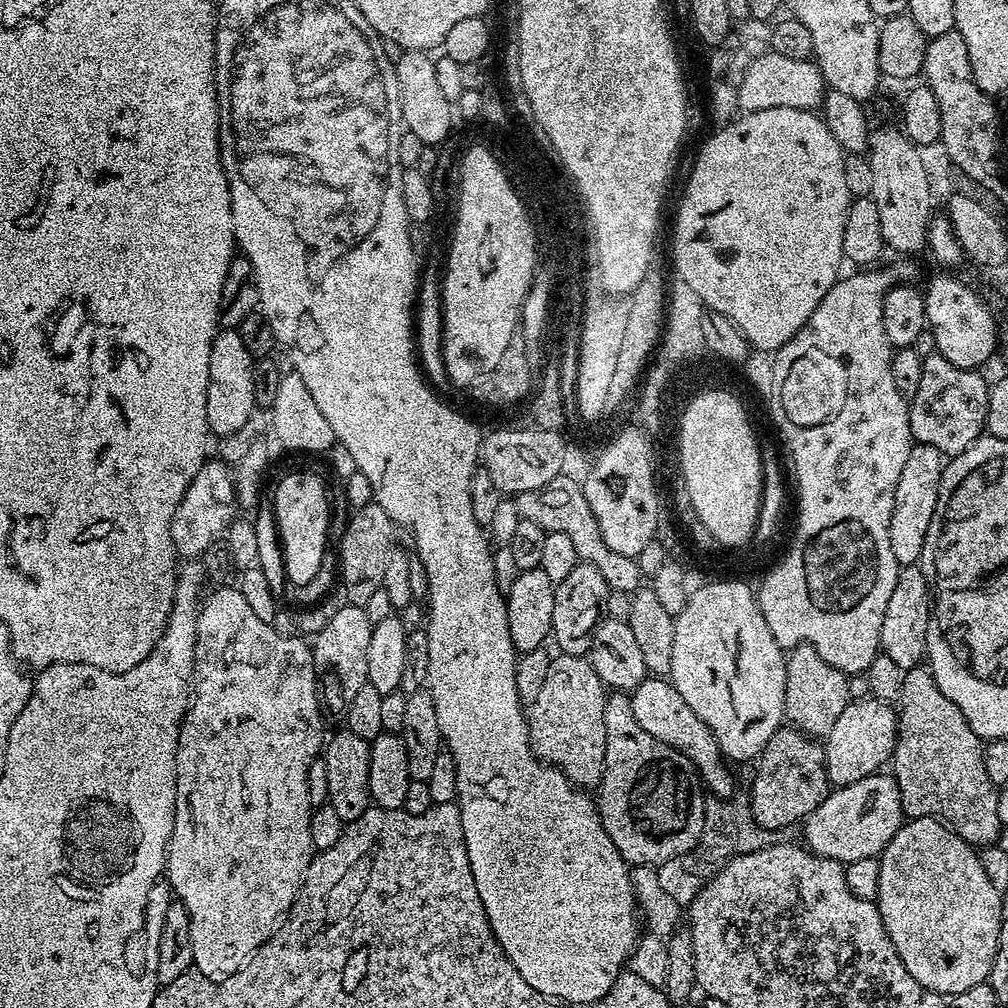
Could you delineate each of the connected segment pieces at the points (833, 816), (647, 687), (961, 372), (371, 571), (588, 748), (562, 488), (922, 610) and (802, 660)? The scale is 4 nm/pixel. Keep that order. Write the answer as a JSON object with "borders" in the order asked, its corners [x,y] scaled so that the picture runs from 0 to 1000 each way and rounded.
{"borders":[[[[866,768],[838,782],[822,785],[821,791],[797,814],[796,822],[802,832],[801,840],[810,848],[840,855],[872,850],[894,816],[893,786],[888,773],[881,768]]],[[[640,673],[633,682],[626,684],[625,693],[633,720],[637,720],[641,728],[685,751],[690,757],[690,764],[699,779],[705,780],[709,774],[717,772],[719,755],[710,740],[708,728],[702,723],[700,716],[696,716],[696,712],[692,712],[692,708],[688,708],[685,700],[681,700],[677,688],[673,688],[666,677],[659,673]]],[[[932,351],[917,354],[911,391],[903,394],[901,402],[903,427],[908,439],[926,440],[938,453],[943,454],[972,436],[977,428],[982,384],[981,378],[976,378],[972,371],[962,365],[946,363]]],[[[372,498],[352,505],[348,511],[337,532],[335,575],[338,580],[341,578],[340,594],[361,604],[363,597],[367,597],[373,586],[381,582],[383,564],[391,543],[389,531],[395,528],[395,524],[385,513],[383,506],[379,506],[379,502]]],[[[553,650],[543,666],[542,677],[534,688],[532,695],[526,698],[524,711],[524,730],[534,750],[551,758],[569,778],[573,780],[590,779],[599,766],[601,752],[601,716],[599,715],[599,696],[601,684],[593,673],[589,661],[577,651]]],[[[557,470],[542,478],[542,482],[511,489],[510,495],[518,516],[534,518],[534,522],[538,522],[543,529],[558,527],[563,530],[569,537],[574,555],[597,565],[604,584],[611,586],[612,583],[615,587],[627,589],[636,582],[637,568],[634,555],[613,550],[601,540],[601,534],[597,532],[594,518],[587,509],[585,498],[581,496],[581,490],[574,475],[566,476],[563,470]]],[[[898,560],[893,564],[887,577],[887,589],[883,589],[883,597],[879,597],[879,609],[875,613],[873,626],[873,647],[881,651],[892,663],[910,662],[918,654],[921,646],[921,620],[923,618],[923,580],[917,566],[909,560]]],[[[794,640],[780,653],[781,675],[778,709],[781,717],[804,732],[819,732],[844,697],[840,668],[823,661],[807,642]]]]}

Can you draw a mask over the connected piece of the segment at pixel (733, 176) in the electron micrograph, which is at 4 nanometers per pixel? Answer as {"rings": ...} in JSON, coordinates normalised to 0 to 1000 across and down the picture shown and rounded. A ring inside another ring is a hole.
{"rings":[[[765,107],[731,114],[725,123],[709,128],[710,132],[699,141],[687,163],[687,172],[683,175],[683,184],[679,187],[679,195],[675,198],[675,207],[671,210],[671,231],[667,234],[667,258],[671,261],[671,270],[676,274],[679,286],[684,286],[698,301],[698,305],[720,312],[730,320],[730,325],[742,337],[747,346],[768,351],[808,312],[812,300],[819,296],[819,292],[829,282],[834,273],[833,262],[838,261],[835,248],[835,232],[839,224],[839,212],[843,201],[843,193],[839,187],[836,173],[838,152],[833,143],[823,133],[816,118],[809,110],[801,107]]]}

